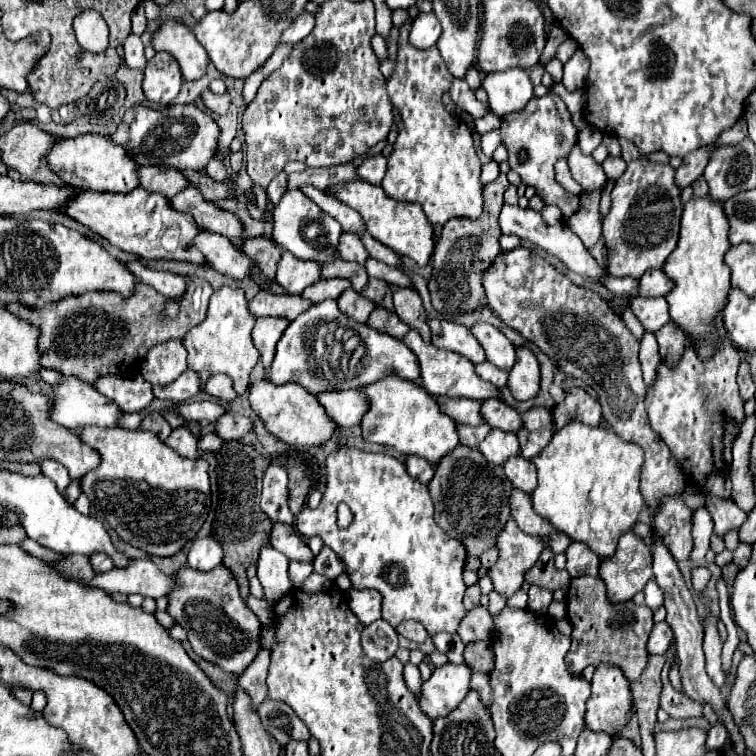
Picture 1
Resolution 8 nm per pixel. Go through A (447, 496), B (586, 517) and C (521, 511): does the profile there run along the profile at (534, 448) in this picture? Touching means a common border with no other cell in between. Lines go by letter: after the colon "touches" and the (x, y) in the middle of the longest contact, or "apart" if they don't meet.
A: apart
B: touches (544, 446)
C: apart

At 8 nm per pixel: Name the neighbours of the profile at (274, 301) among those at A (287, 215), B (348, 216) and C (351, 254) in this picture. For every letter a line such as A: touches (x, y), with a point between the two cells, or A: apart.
A: apart
B: apart
C: apart

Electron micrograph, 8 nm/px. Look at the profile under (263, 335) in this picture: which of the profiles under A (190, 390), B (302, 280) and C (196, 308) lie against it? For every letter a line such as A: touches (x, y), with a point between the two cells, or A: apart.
A: apart
B: apart
C: apart

